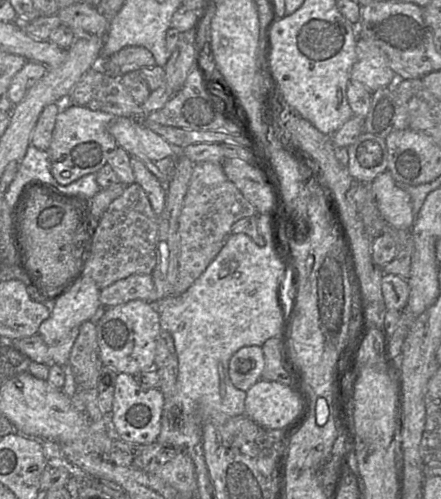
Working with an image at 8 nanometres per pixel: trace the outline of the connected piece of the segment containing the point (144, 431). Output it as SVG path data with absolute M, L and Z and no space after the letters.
M118 372L111 410L112 435L125 442L153 443L161 431L165 401L163 393L158 388L142 387L134 376Z

